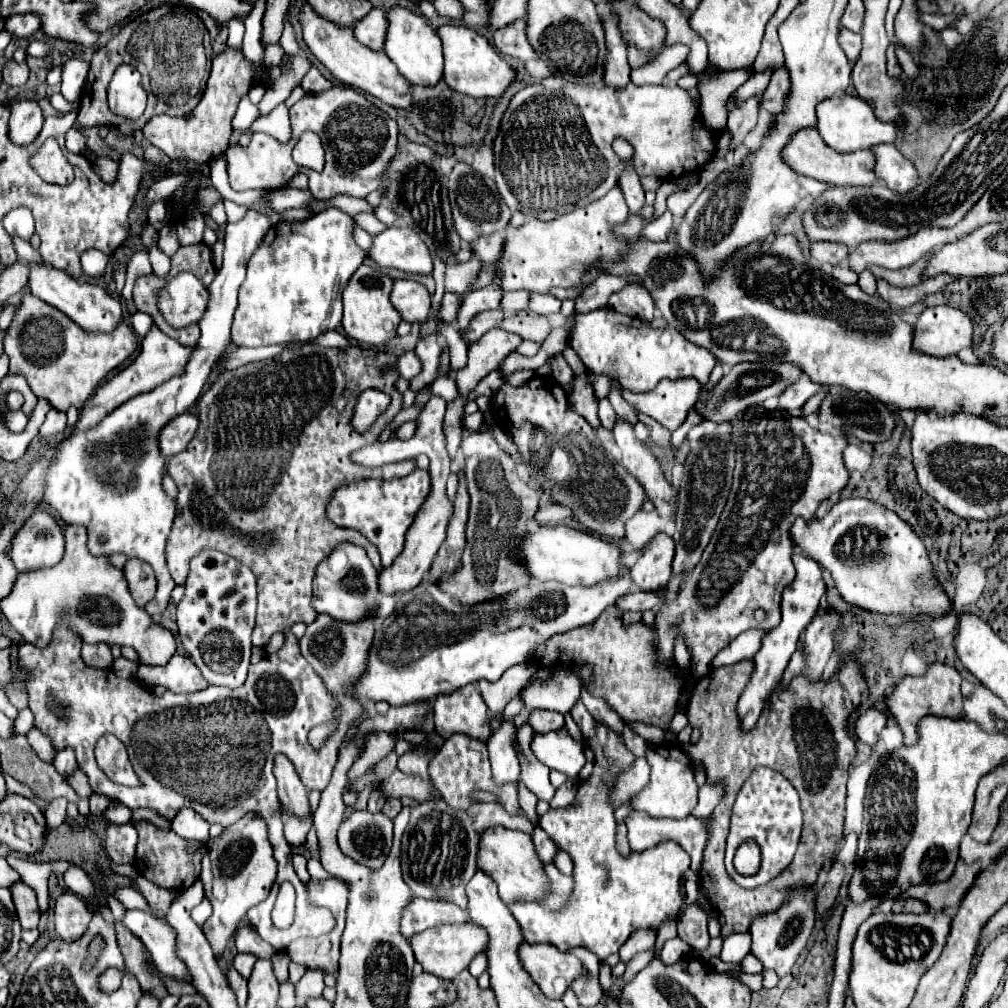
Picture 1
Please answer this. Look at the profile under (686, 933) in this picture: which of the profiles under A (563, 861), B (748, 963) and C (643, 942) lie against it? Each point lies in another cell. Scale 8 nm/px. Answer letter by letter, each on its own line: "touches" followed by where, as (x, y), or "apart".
A: apart
B: apart
C: apart

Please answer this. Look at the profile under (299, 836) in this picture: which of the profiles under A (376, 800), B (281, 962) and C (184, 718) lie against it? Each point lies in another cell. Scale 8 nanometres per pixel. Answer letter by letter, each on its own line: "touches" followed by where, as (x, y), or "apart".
A: apart
B: apart
C: touches (284, 834)

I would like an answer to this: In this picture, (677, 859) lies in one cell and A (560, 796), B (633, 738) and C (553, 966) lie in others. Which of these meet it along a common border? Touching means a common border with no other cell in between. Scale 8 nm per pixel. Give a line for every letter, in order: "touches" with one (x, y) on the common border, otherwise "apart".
A: touches (571, 803)
B: touches (627, 748)
C: touches (547, 943)

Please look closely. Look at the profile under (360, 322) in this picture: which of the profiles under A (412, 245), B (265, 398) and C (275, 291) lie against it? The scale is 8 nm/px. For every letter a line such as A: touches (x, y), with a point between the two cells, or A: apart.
A: touches (379, 267)
B: touches (369, 346)
C: touches (344, 288)

